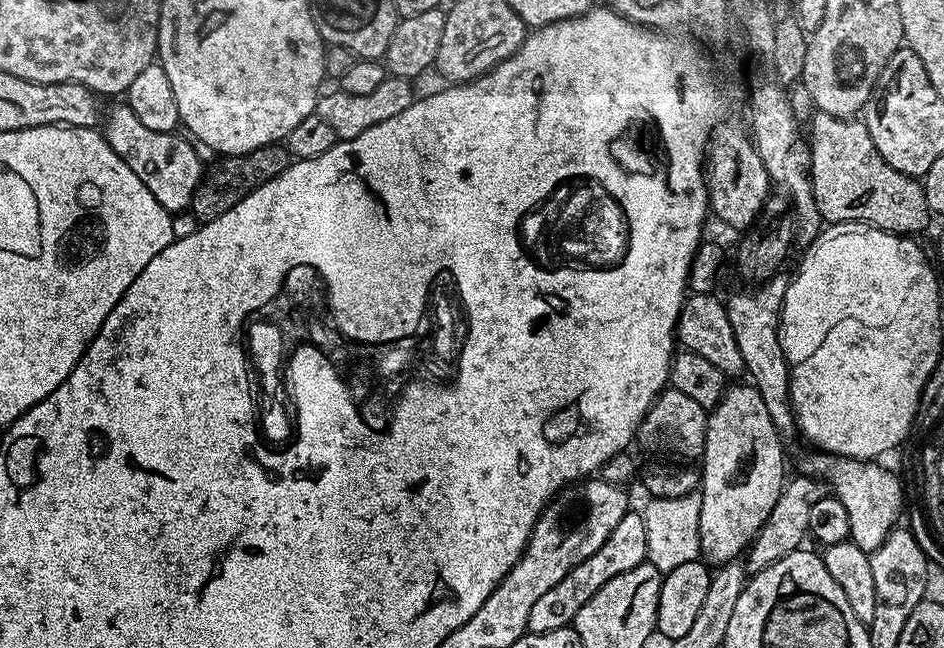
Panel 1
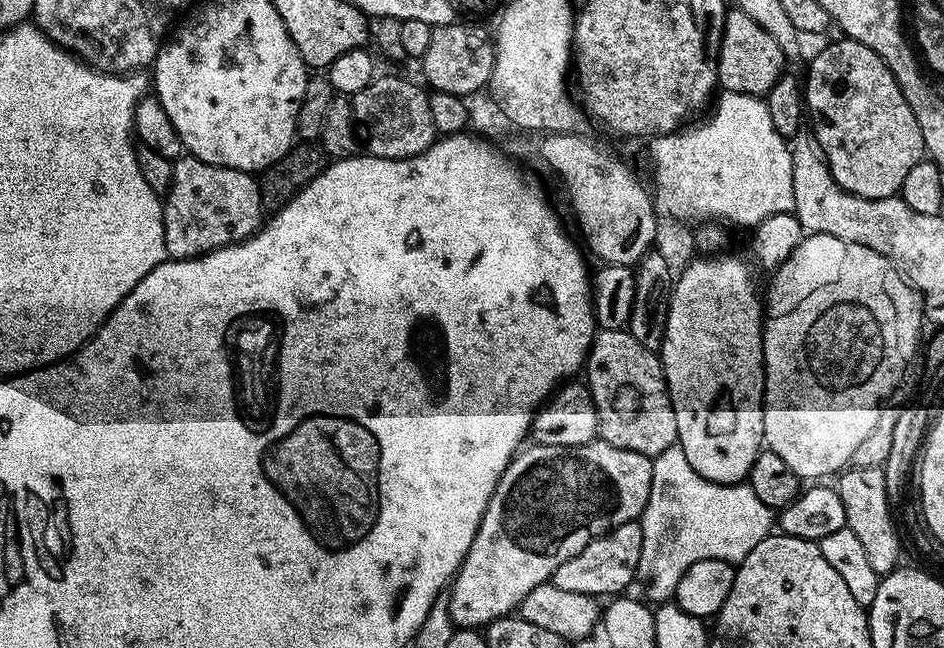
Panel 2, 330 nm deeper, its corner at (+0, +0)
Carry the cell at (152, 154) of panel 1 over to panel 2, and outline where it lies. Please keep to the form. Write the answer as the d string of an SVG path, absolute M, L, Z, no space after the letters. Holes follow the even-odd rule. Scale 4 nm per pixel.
M191 154L181 156L172 169L174 182L162 200L167 259L205 256L228 244L247 240L262 227L266 209L260 204L260 181L253 173L214 166Z

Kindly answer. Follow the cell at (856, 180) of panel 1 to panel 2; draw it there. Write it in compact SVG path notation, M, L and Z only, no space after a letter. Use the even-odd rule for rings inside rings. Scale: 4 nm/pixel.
M735 10L725 11L724 25L720 35L720 49L716 55L716 78L719 87L725 92L737 92L738 94L767 97L770 86L778 82L782 74L780 68L786 63L784 51L750 18L750 14Z

